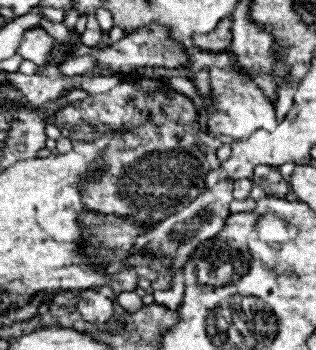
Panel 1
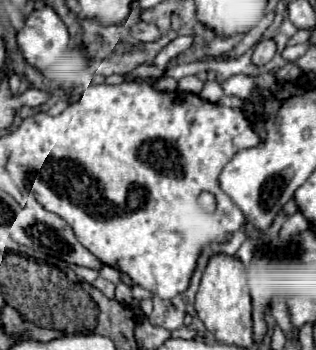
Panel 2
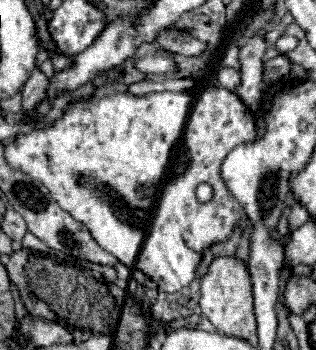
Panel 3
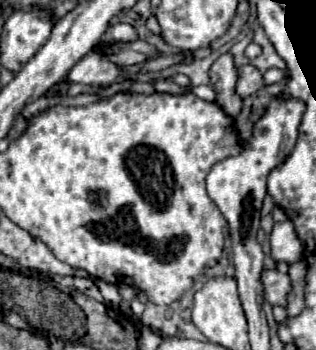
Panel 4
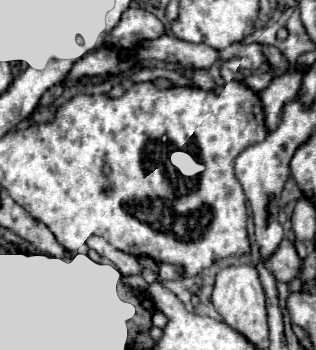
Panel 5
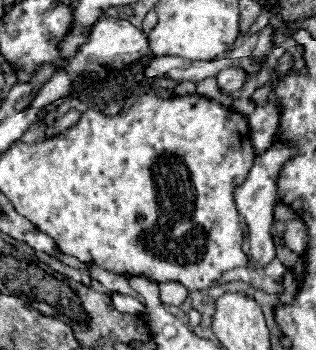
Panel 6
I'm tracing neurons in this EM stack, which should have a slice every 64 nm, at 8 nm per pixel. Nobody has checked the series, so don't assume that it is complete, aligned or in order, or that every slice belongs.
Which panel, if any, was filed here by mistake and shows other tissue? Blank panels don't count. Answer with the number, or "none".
1

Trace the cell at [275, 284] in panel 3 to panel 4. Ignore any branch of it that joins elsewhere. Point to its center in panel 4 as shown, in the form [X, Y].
[237, 185]

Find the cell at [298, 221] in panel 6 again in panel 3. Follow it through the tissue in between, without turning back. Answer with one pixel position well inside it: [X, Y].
[308, 247]

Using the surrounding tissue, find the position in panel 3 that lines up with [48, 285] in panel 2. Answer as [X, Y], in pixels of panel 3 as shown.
[75, 290]

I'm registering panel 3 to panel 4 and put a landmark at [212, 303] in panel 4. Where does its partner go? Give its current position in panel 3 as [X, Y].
[222, 293]

